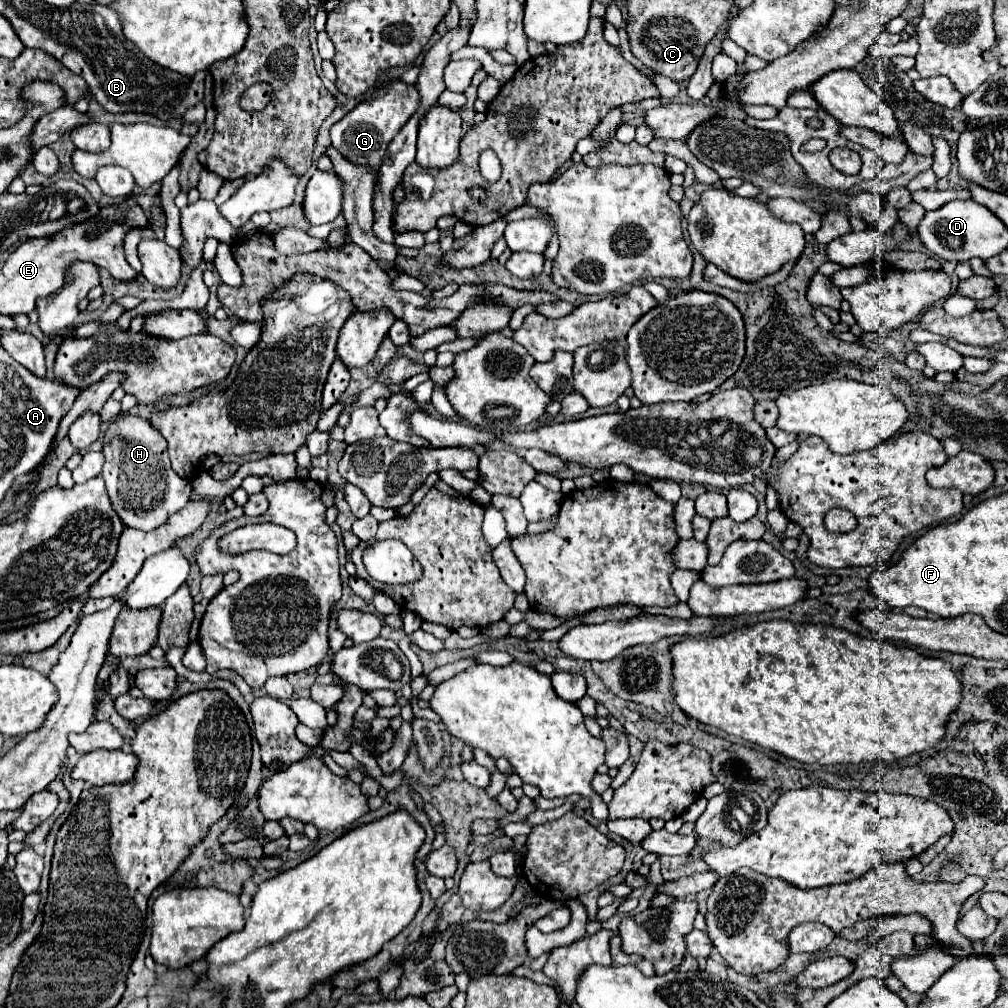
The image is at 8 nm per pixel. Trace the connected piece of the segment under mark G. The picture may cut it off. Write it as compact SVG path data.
M396 80L394 84L384 84L374 90L372 96L368 96L364 102L360 102L352 112L348 112L340 122L336 122L332 132L332 146L352 164L364 166L376 172L376 184L380 176L380 166L384 160L384 154L388 150L388 144L398 134L398 130L408 122L408 118L418 108L418 90L406 86L404 82Z

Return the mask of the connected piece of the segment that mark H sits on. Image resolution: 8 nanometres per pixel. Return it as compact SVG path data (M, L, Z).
M138 416L114 418L104 436L104 454L106 464L102 468L102 478L114 510L128 528L150 532L162 526L170 514L176 514L190 500L190 482L174 474L166 440L150 426L150 422Z

